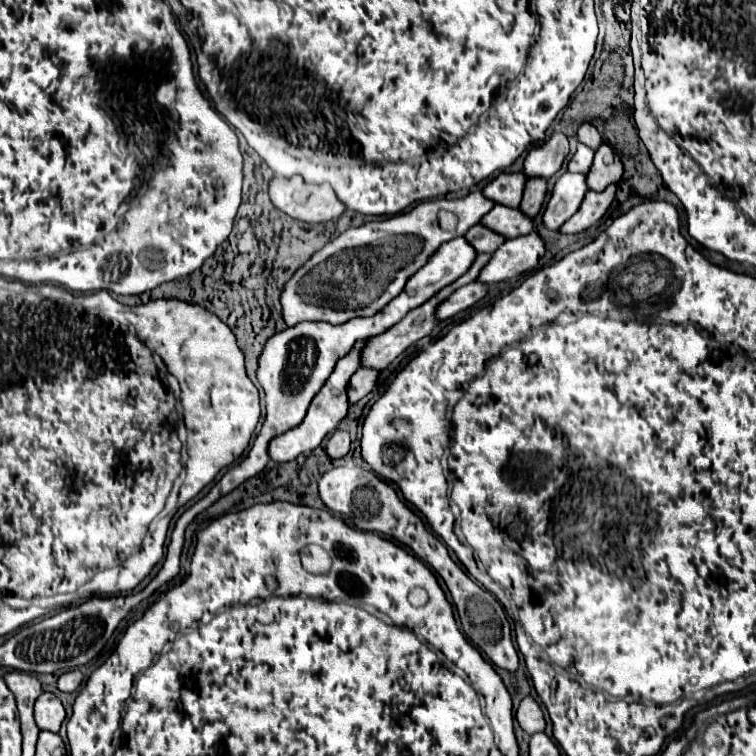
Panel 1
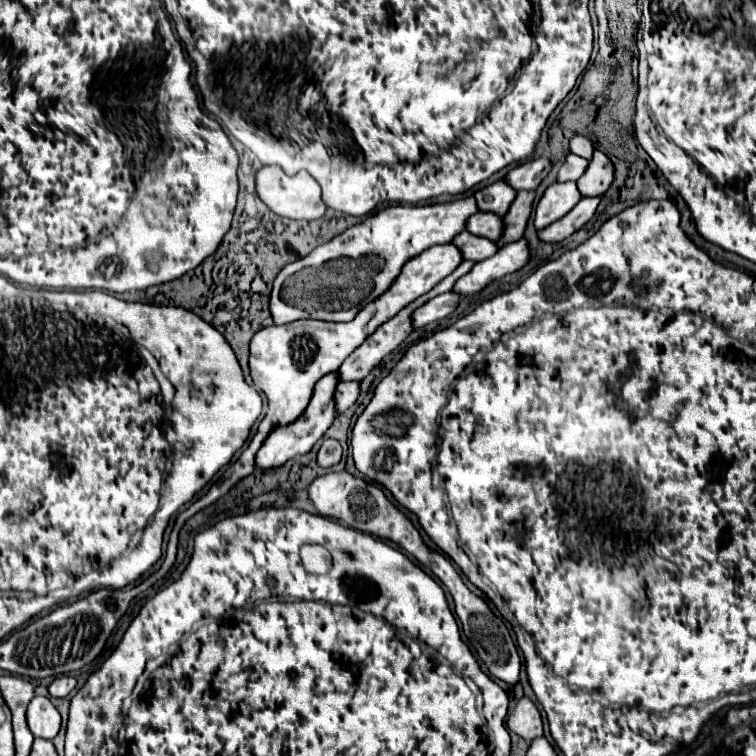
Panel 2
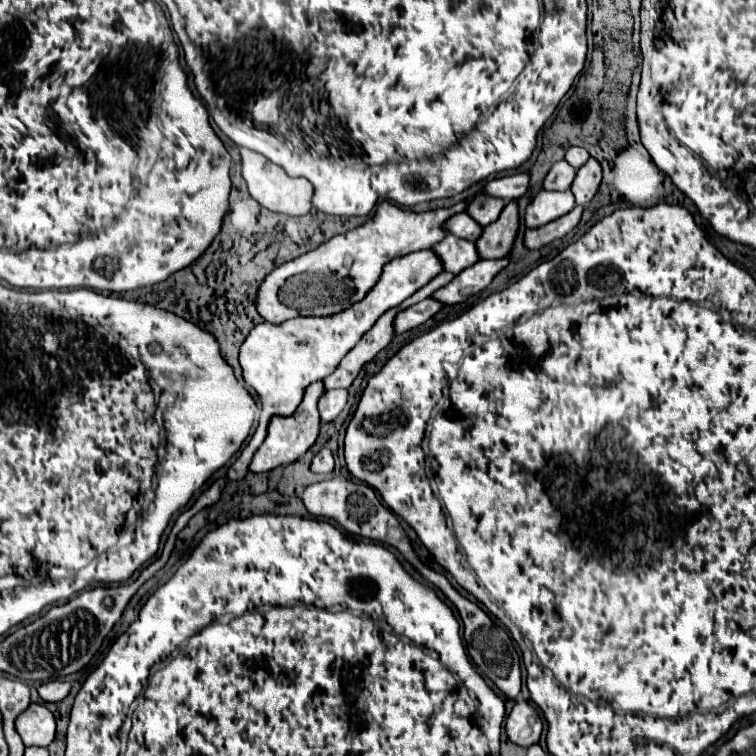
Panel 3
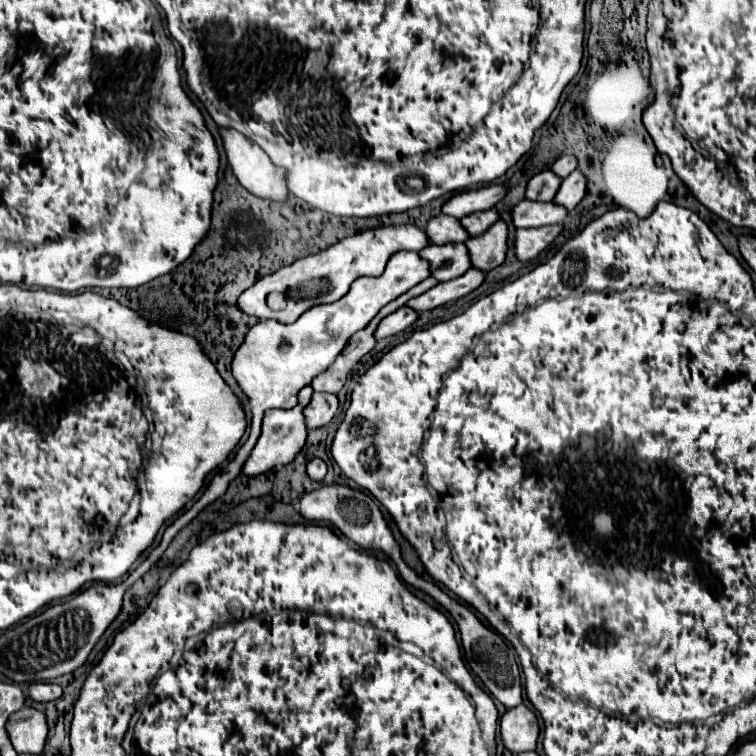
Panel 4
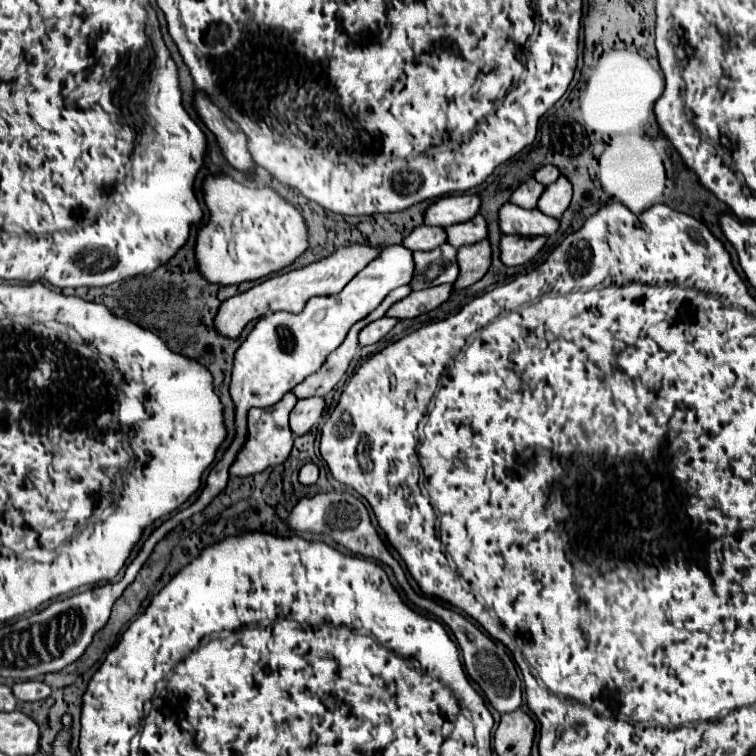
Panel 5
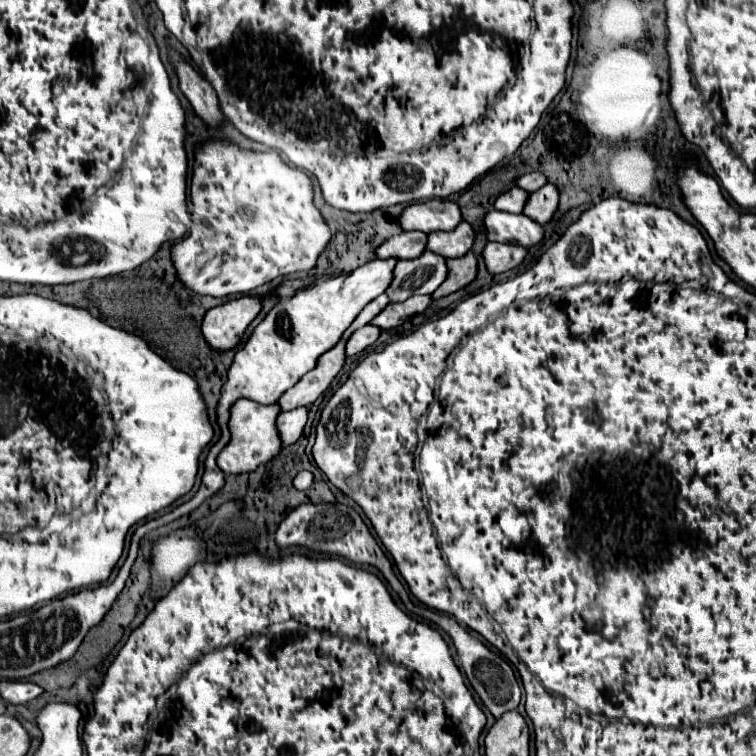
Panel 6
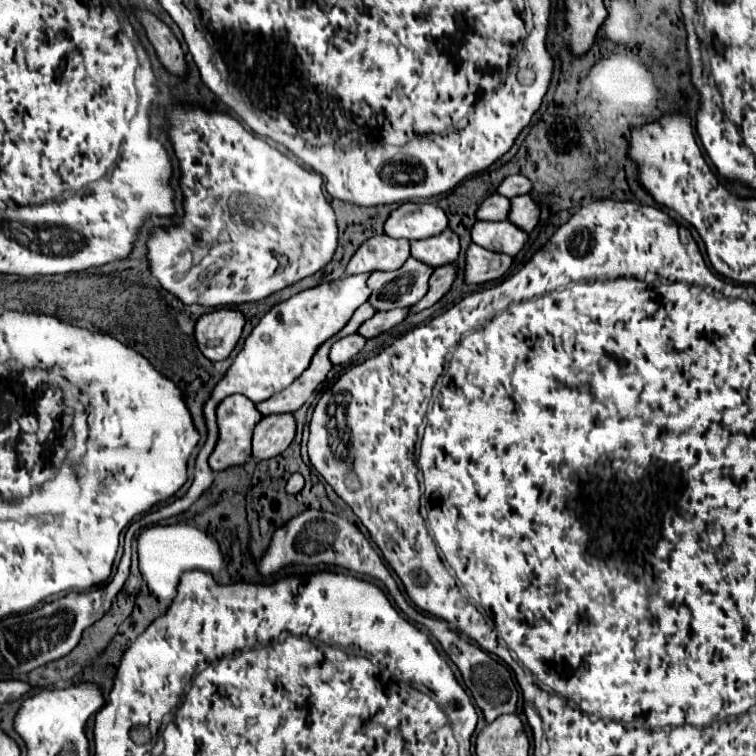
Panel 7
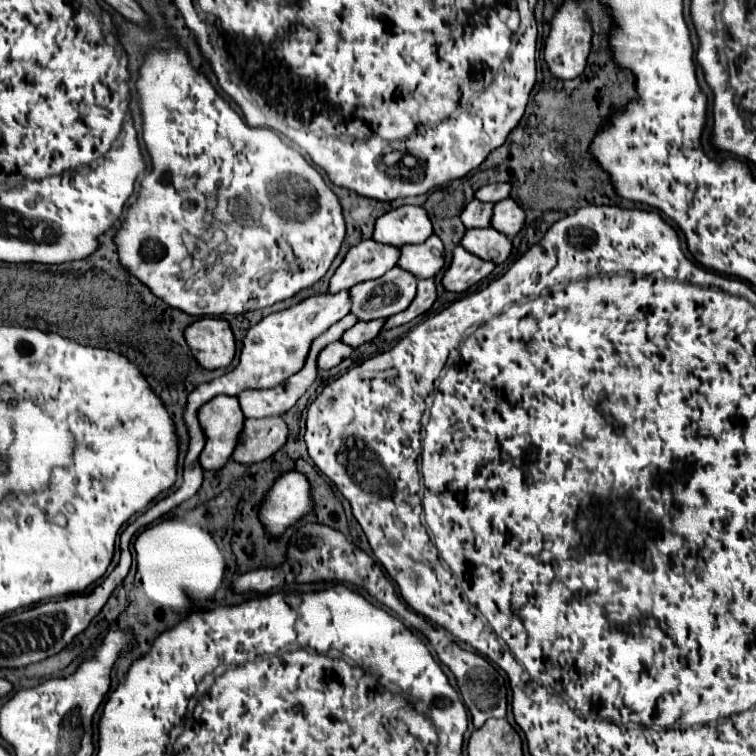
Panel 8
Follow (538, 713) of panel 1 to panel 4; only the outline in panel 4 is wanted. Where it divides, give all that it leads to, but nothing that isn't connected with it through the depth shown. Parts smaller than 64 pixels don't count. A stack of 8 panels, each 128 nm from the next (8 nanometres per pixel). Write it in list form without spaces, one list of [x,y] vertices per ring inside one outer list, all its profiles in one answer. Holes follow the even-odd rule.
[[[524,704],[506,710],[506,714],[500,718],[500,738],[504,748],[512,754],[534,750],[538,732],[540,726],[536,714]]]

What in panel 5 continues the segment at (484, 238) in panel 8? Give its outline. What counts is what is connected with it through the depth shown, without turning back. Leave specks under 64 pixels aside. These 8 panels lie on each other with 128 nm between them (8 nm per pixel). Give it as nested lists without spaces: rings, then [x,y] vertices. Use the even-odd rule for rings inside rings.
[[[504,204],[498,212],[498,226],[502,234],[516,236],[552,236],[558,230],[558,220],[536,208],[524,210],[514,204]]]

